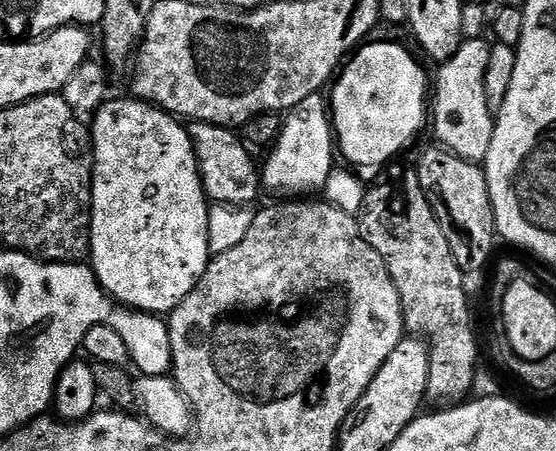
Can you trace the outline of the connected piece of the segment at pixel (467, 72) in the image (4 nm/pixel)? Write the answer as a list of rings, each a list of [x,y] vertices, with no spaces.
[[[486,39],[464,40],[463,45],[453,54],[453,58],[442,61],[438,65],[439,77],[433,80],[433,98],[435,94],[435,136],[442,147],[463,160],[482,162],[489,154],[489,142],[493,142],[495,116],[489,110],[489,102],[485,102],[485,70],[489,66],[491,44]]]

